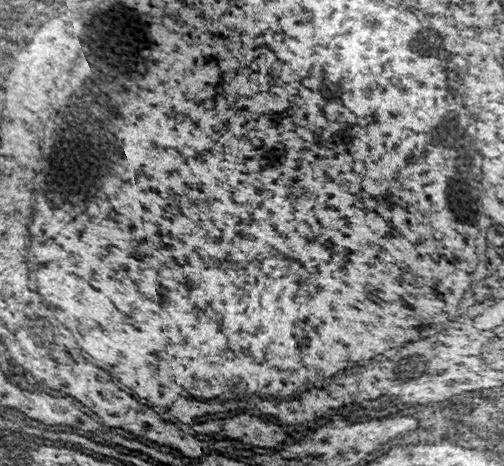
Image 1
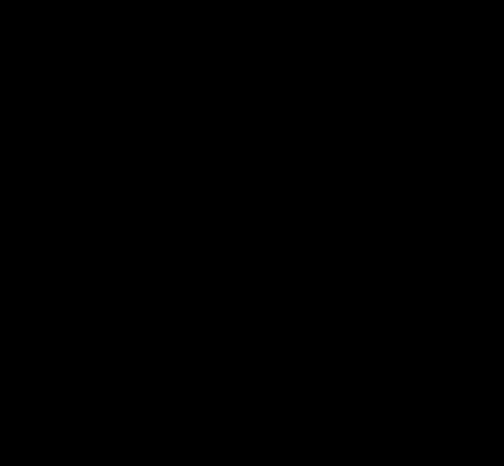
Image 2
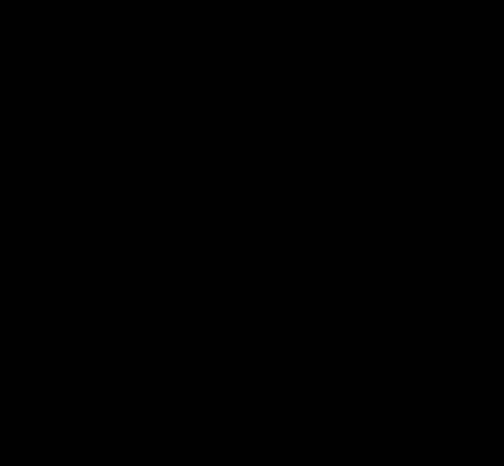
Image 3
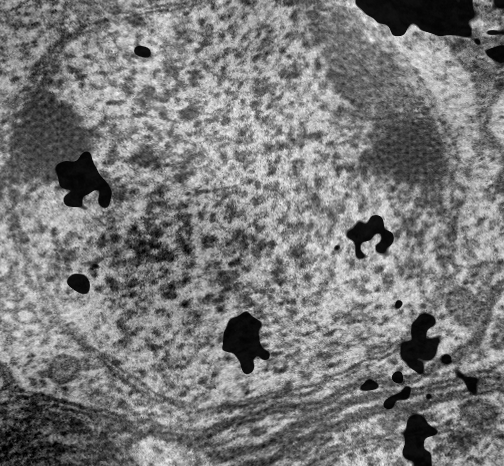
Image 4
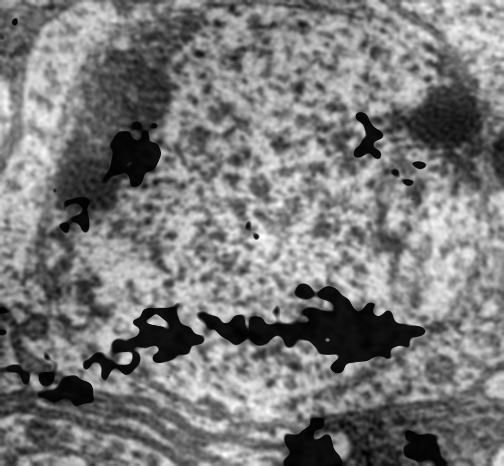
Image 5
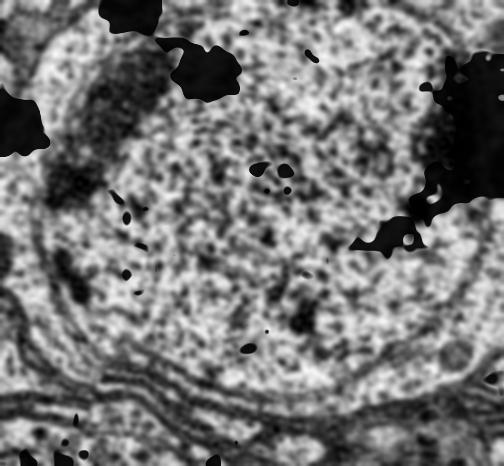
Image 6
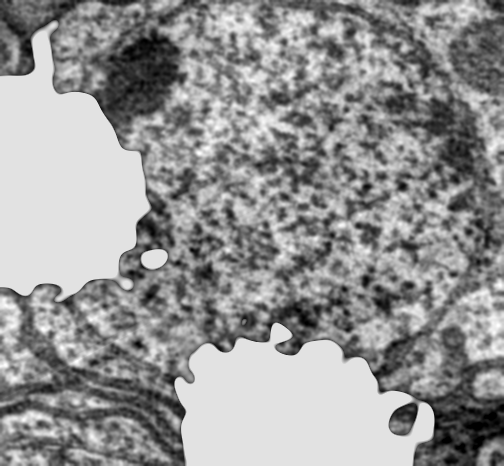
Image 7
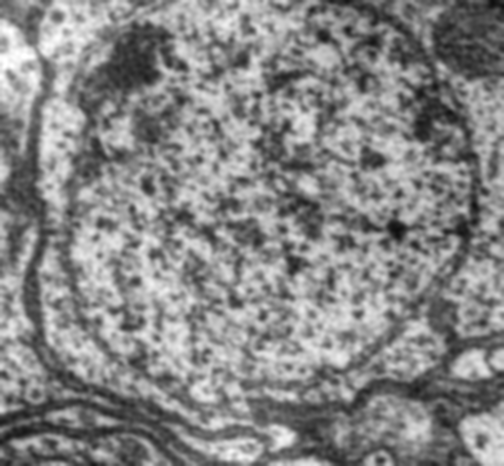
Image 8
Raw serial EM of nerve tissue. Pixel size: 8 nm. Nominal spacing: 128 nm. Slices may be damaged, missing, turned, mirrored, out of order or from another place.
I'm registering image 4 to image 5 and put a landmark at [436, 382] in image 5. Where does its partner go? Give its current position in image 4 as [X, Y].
[60, 380]

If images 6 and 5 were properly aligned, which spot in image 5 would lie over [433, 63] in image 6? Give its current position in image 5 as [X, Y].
[423, 66]

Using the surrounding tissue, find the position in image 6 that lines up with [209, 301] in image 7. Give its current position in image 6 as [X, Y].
[207, 290]

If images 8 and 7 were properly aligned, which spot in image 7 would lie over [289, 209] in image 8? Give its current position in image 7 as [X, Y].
[298, 226]

